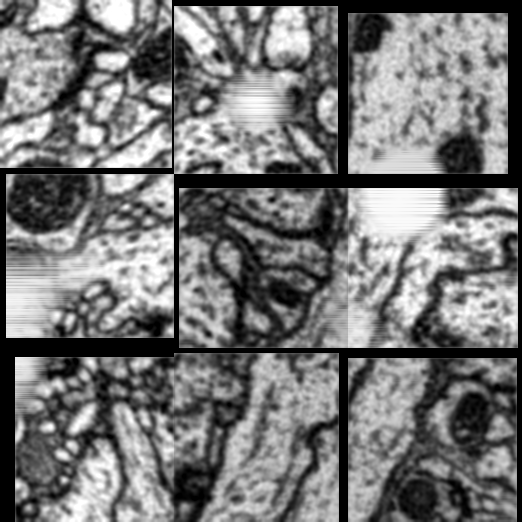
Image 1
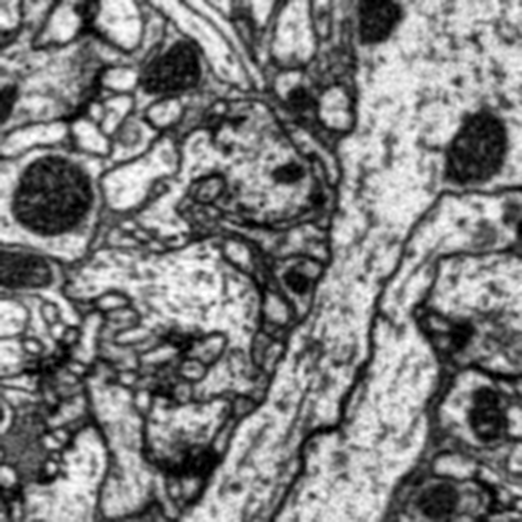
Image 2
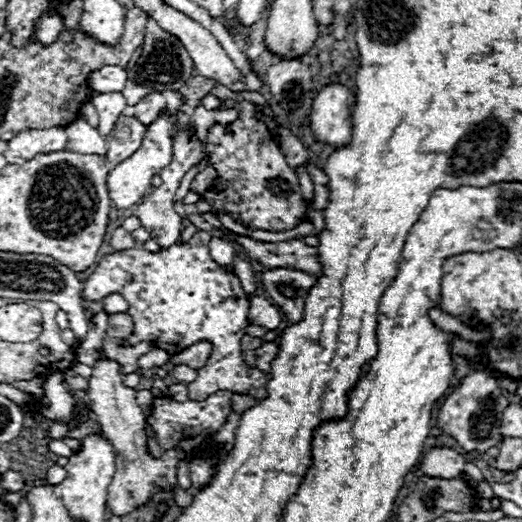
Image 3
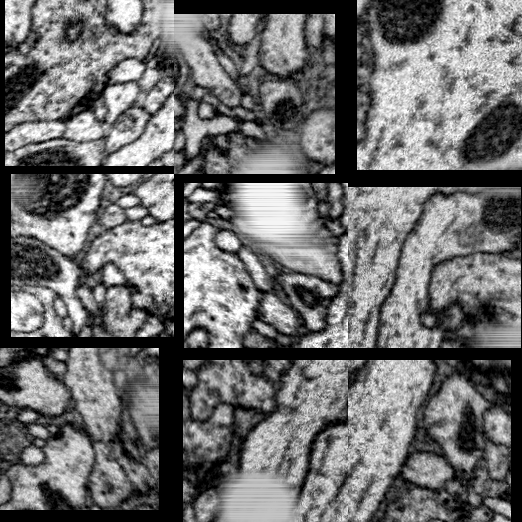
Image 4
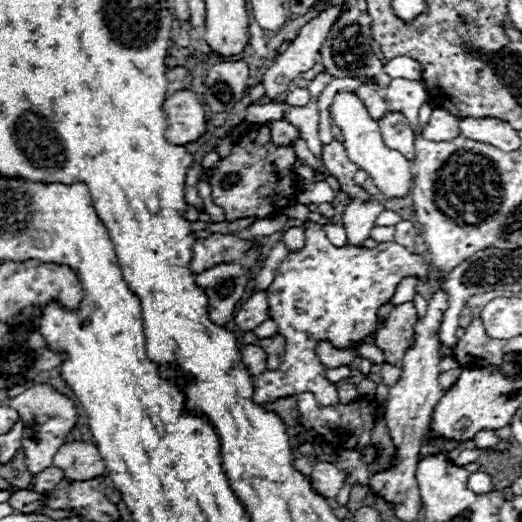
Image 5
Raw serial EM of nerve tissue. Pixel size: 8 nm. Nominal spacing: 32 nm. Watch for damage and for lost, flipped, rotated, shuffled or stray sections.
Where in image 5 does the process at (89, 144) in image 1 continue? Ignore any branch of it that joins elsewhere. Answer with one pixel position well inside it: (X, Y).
(442, 126)

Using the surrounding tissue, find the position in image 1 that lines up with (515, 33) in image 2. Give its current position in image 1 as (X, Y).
(502, 51)

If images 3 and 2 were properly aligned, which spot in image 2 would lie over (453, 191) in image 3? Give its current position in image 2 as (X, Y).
(459, 194)

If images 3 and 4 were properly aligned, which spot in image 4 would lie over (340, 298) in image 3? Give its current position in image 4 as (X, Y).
(348, 310)

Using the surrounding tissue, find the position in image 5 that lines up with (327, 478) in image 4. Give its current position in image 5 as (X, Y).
(199, 476)

